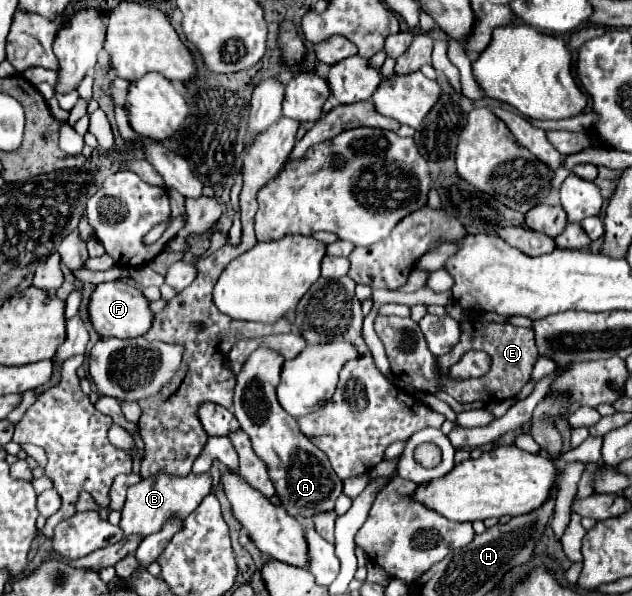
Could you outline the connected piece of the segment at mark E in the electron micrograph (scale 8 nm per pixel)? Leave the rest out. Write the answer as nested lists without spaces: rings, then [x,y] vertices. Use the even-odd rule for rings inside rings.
[[[462,321],[460,329],[462,329],[460,343],[444,357],[438,357],[440,371],[446,373],[450,365],[454,365],[466,351],[472,351],[472,349],[478,349],[478,351],[484,349],[492,357],[492,367],[480,379],[466,379],[466,381],[444,379],[444,391],[448,395],[452,395],[458,403],[472,403],[472,401],[494,403],[494,401],[504,401],[504,399],[518,395],[520,389],[528,383],[532,369],[534,369],[534,363],[538,359],[532,329],[516,327],[512,323],[502,325],[502,323],[488,323],[488,321]]]

